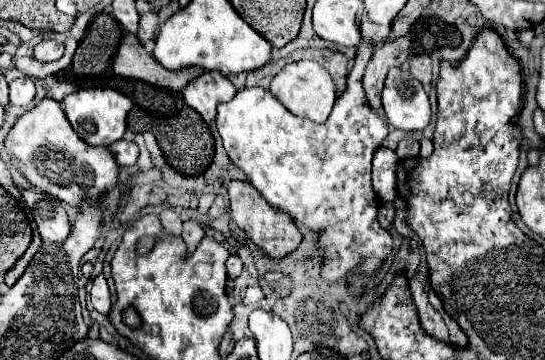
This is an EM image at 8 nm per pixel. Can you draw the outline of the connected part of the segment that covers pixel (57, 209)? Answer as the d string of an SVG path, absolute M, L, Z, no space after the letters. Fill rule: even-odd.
M20 187L20 193L34 215L42 239L48 243L62 243L70 233L70 221L62 203L34 187Z

